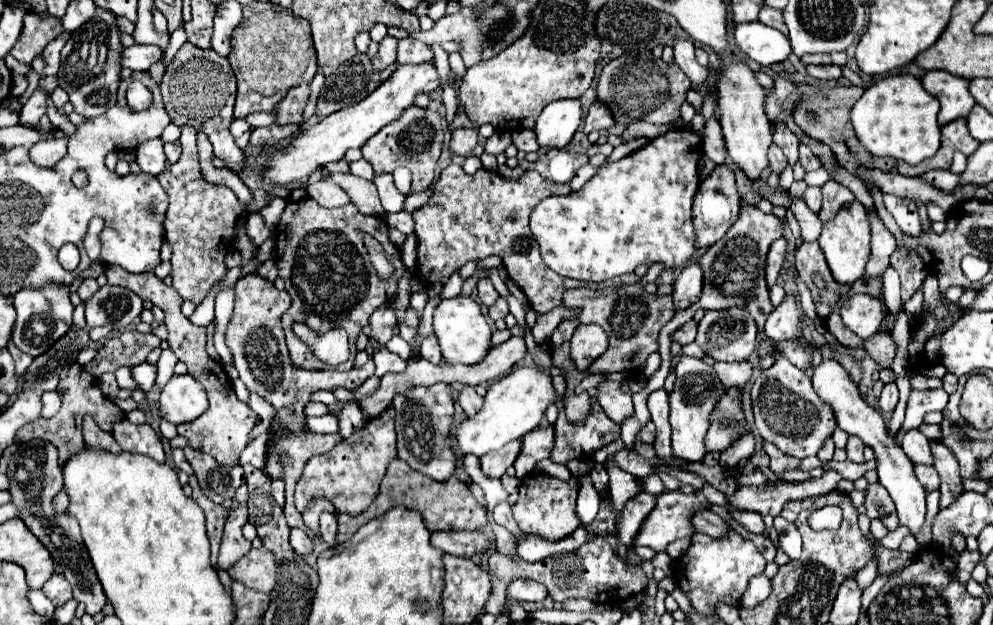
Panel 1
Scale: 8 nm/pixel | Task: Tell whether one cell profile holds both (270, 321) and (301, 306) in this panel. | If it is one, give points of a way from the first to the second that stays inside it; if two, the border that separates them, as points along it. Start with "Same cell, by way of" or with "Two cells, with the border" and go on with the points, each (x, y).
Two cells, with the border (282, 317), (282, 314), (291, 306), (290, 295), (285, 289)

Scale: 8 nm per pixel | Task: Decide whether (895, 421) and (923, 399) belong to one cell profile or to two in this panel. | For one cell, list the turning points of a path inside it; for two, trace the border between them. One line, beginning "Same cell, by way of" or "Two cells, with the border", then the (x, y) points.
Two cells, with the border (895, 437), (905, 420), (905, 409), (907, 408), (906, 403)

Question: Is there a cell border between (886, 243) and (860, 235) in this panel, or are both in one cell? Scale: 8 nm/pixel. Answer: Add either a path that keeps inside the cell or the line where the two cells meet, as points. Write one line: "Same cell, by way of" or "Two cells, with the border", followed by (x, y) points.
Two cells, with the border (865, 207), (869, 227), (871, 228), (871, 256), (866, 268), (865, 277)

